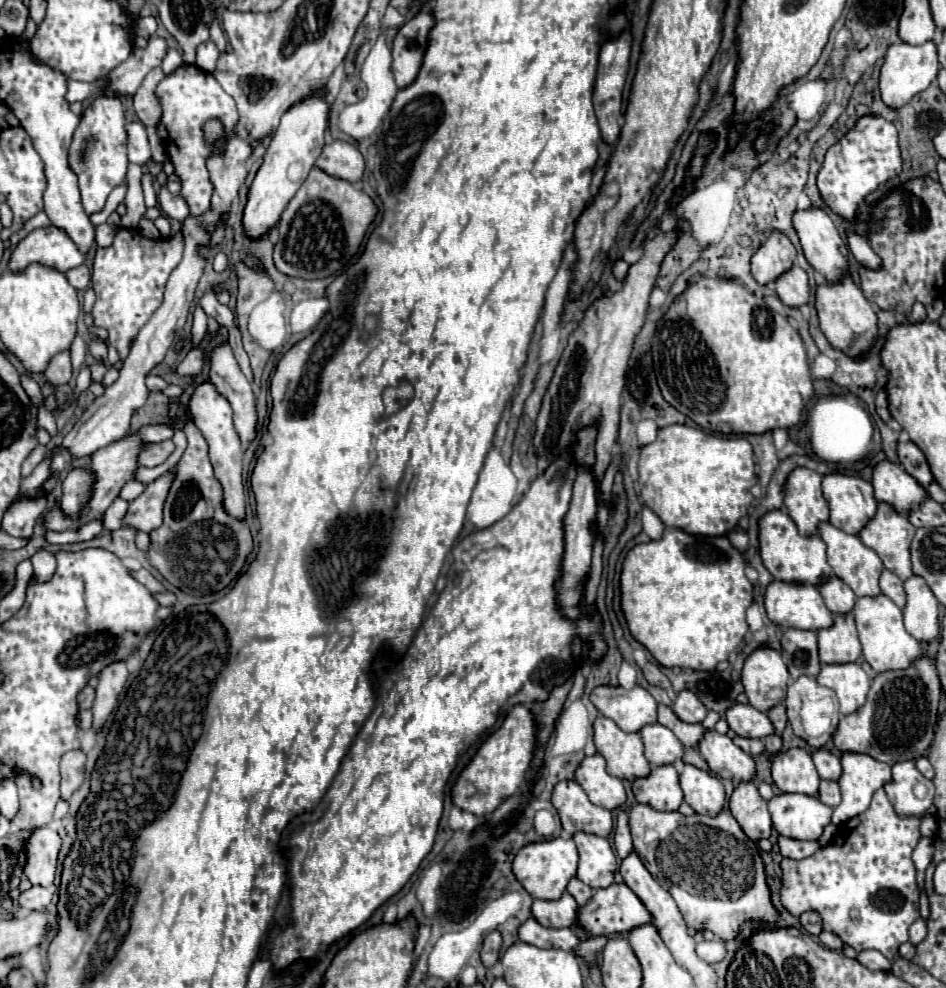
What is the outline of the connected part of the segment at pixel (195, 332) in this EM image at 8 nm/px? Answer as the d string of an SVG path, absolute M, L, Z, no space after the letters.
M196 308L194 324L192 324L192 336L190 336L192 344L200 344L204 340L204 336L206 336L206 320L208 320L208 316L204 314L204 310Z

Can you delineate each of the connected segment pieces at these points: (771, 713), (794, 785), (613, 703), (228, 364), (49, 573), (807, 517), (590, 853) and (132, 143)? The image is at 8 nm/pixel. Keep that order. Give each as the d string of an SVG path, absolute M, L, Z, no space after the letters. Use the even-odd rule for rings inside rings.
M778 704L778 706L774 706L772 710L768 710L768 718L772 720L772 724L774 724L776 732L778 732L778 734L782 734L782 732L784 732L784 728L786 728L786 724L788 724L784 704Z
M790 748L776 754L772 762L772 778L782 792L800 792L818 798L820 776L810 754L802 748Z
M598 686L592 690L590 700L602 716L616 720L624 732L640 732L642 726L656 724L658 702L642 686L632 690L620 686Z
M228 344L216 346L210 358L212 358L210 382L230 402L234 410L234 426L240 434L242 448L246 450L250 442L256 438L256 426L258 426L256 398L252 394L252 386L246 380L246 376L240 372L238 362Z
M40 550L36 556L32 556L32 564L34 564L34 580L46 582L54 576L54 570L56 570L54 554Z
M796 468L786 484L784 504L802 536L818 532L818 524L828 522L830 508L822 496L822 476L808 468Z
M576 832L574 842L580 854L578 878L596 890L610 886L614 882L614 872L618 868L616 854L610 842L606 838L586 832Z
M140 122L128 124L128 160L134 164L146 164L150 160L150 144L146 128Z

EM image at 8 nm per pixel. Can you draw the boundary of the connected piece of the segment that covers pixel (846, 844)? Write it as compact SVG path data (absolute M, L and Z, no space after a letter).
M876 792L868 812L840 824L832 840L816 854L802 860L782 860L782 904L794 916L800 916L806 910L820 912L824 930L840 936L840 940L852 946L856 952L874 948L892 960L898 954L898 946L908 942L908 928L918 920L920 892L916 884L916 868L912 862L912 850L920 840L918 828L920 820L896 816L890 800L886 798L886 792Z

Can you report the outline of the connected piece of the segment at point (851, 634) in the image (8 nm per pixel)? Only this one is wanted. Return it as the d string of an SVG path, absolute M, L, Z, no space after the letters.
M836 616L834 626L818 632L818 648L822 664L848 664L858 662L862 646L858 640L854 616Z

